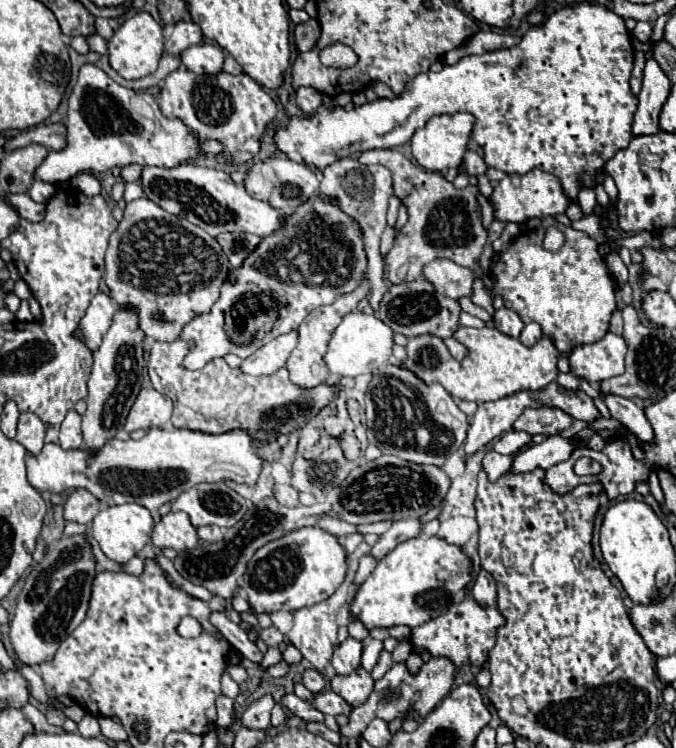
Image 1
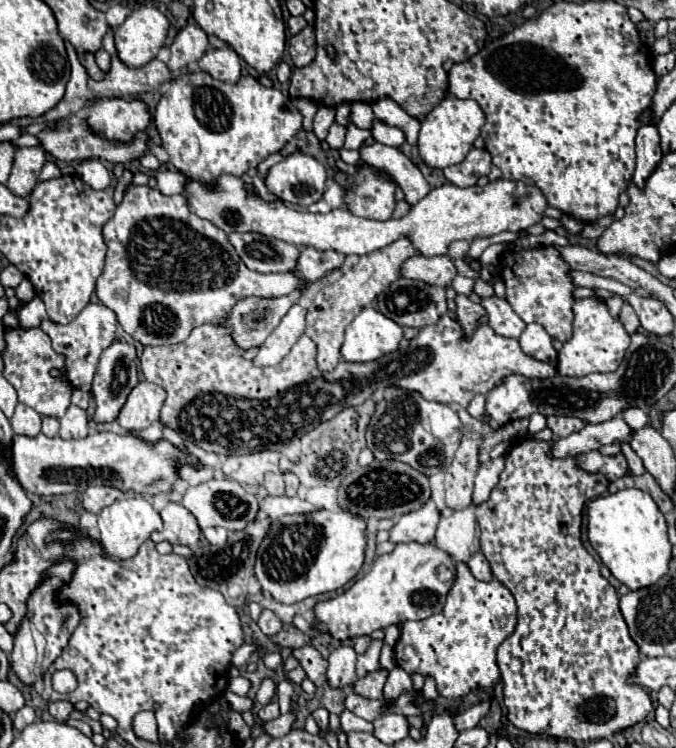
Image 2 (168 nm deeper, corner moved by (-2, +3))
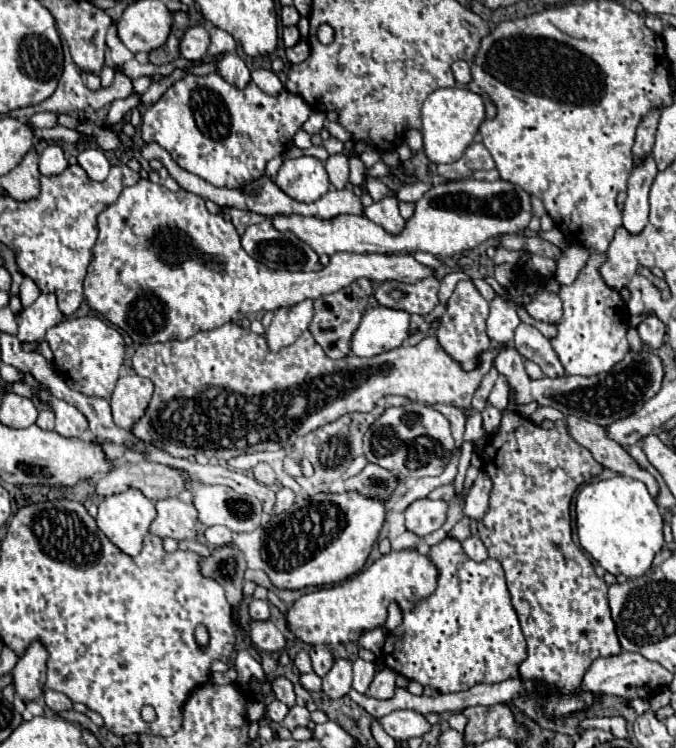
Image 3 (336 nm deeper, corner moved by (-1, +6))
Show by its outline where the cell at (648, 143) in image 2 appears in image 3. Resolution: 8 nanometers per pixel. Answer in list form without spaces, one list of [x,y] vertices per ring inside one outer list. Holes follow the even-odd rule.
[[[646,157],[628,179],[628,199],[624,203],[624,227],[630,233],[642,231],[648,221],[648,191],[658,169],[654,157]]]

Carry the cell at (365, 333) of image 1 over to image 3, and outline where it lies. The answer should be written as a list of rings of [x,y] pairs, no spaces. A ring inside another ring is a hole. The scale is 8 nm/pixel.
[[[372,307],[362,315],[358,329],[352,335],[352,353],[358,357],[374,357],[396,349],[408,337],[410,315],[386,307]]]

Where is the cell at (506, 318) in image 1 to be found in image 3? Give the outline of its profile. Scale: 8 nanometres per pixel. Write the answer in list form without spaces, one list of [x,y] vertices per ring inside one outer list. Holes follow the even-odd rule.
[[[494,297],[490,301],[490,317],[486,319],[488,337],[500,345],[508,345],[514,339],[514,331],[520,325],[520,317],[516,307],[504,301],[502,297]]]

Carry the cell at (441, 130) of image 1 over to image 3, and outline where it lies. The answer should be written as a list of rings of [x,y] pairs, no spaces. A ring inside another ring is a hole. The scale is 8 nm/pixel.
[[[466,87],[438,89],[434,91],[422,107],[422,135],[424,135],[424,153],[432,163],[454,163],[462,157],[466,147],[474,141],[480,123],[484,121],[484,103],[482,97],[472,93]]]

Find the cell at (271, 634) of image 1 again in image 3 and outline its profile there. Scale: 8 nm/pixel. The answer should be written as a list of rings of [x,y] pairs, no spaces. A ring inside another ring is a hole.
[[[252,599],[252,603],[250,603],[250,615],[256,621],[268,621],[270,619],[270,605],[268,605],[268,601]]]

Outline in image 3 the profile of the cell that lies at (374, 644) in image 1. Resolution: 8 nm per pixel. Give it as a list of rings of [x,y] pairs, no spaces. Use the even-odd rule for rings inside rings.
[[[364,659],[354,661],[354,685],[356,685],[358,693],[368,691],[368,685],[370,685],[374,673],[376,673],[376,663],[374,661],[364,661]]]

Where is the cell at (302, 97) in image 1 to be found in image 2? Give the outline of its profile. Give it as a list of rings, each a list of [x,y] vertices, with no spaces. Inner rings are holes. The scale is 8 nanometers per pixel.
[[[295,98],[293,104],[303,114],[303,128],[305,128],[305,132],[311,132],[311,128],[313,128],[313,116],[317,112],[317,104],[311,102],[311,100],[307,100],[307,98]]]

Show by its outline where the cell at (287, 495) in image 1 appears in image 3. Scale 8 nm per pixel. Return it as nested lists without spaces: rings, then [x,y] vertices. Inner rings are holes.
[[[258,463],[258,467],[254,471],[258,475],[258,483],[268,485],[268,487],[272,487],[276,483],[276,473],[268,463]]]

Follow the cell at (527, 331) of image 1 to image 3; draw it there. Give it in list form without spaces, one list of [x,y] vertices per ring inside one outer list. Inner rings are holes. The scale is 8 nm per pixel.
[[[520,323],[514,335],[514,347],[520,355],[534,361],[546,377],[562,377],[564,369],[558,361],[558,355],[554,353],[550,339],[544,337],[536,327],[528,323]]]

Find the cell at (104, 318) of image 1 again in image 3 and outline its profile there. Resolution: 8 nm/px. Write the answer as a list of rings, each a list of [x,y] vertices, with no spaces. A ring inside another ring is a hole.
[[[96,315],[72,317],[46,331],[44,337],[54,353],[54,369],[68,383],[70,389],[88,397],[110,399],[118,381],[120,365],[124,363],[124,339],[104,319]]]

